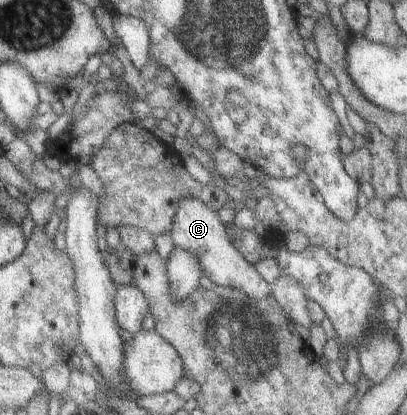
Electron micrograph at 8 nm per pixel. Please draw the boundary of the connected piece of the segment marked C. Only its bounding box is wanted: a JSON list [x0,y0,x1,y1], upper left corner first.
[169,198,270,300]

